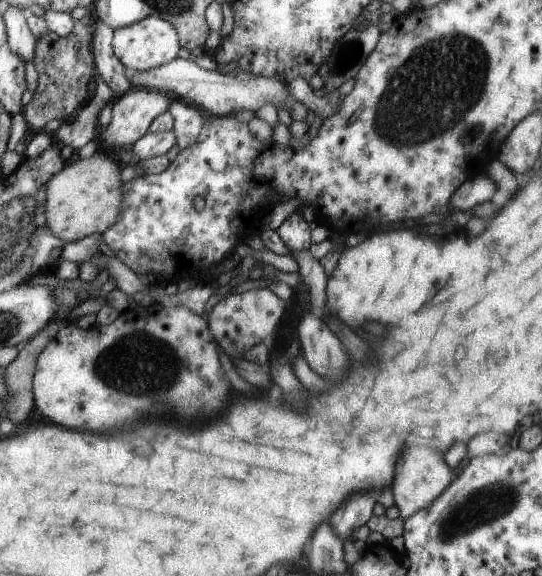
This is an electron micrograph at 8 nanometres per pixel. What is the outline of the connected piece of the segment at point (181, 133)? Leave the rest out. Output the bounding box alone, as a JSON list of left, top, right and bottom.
[168,98,205,149]

